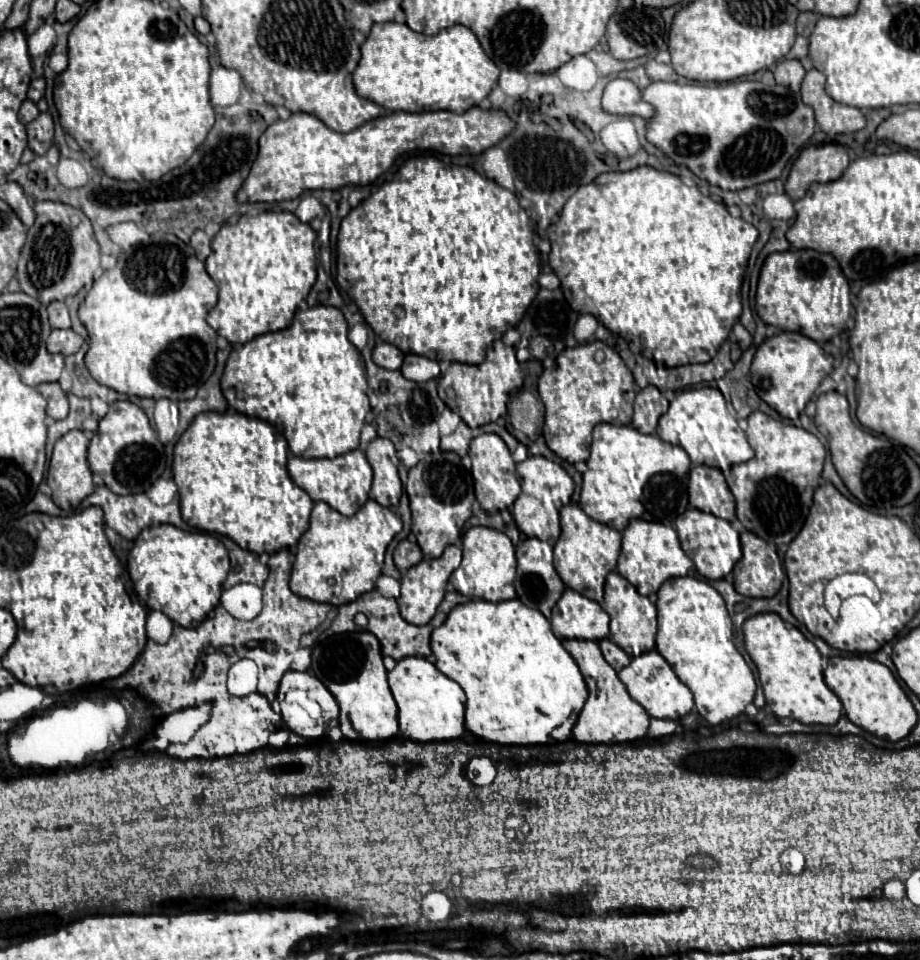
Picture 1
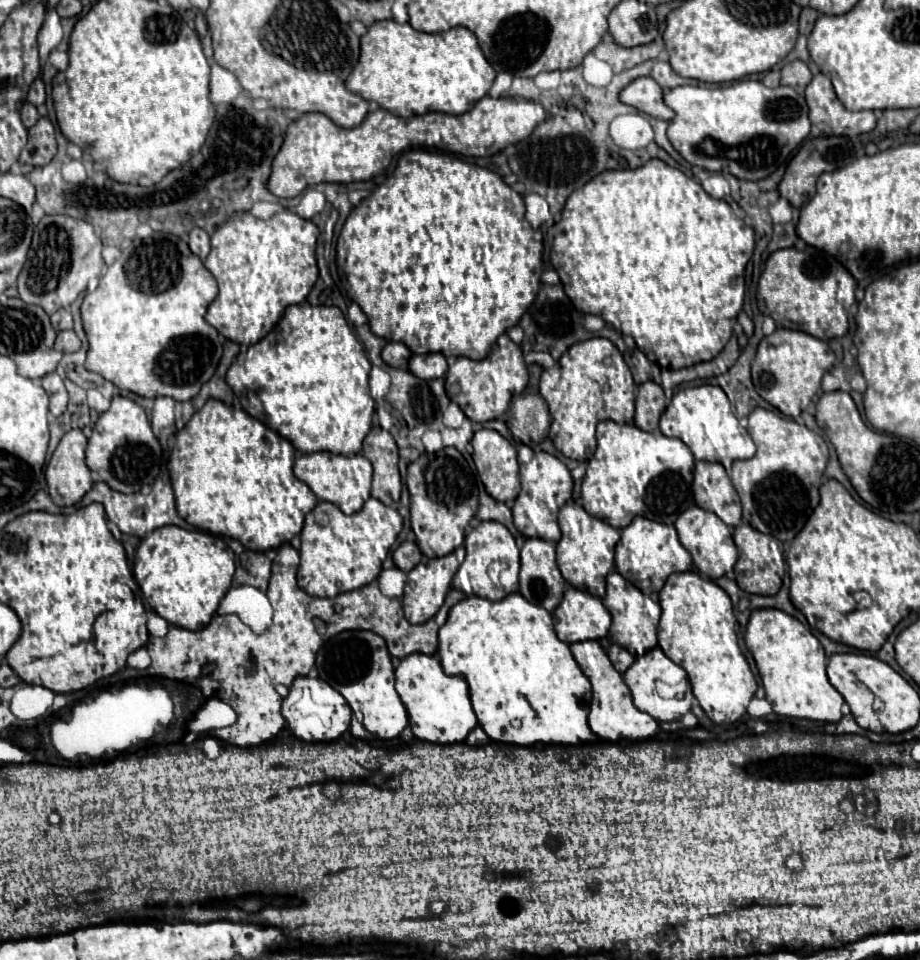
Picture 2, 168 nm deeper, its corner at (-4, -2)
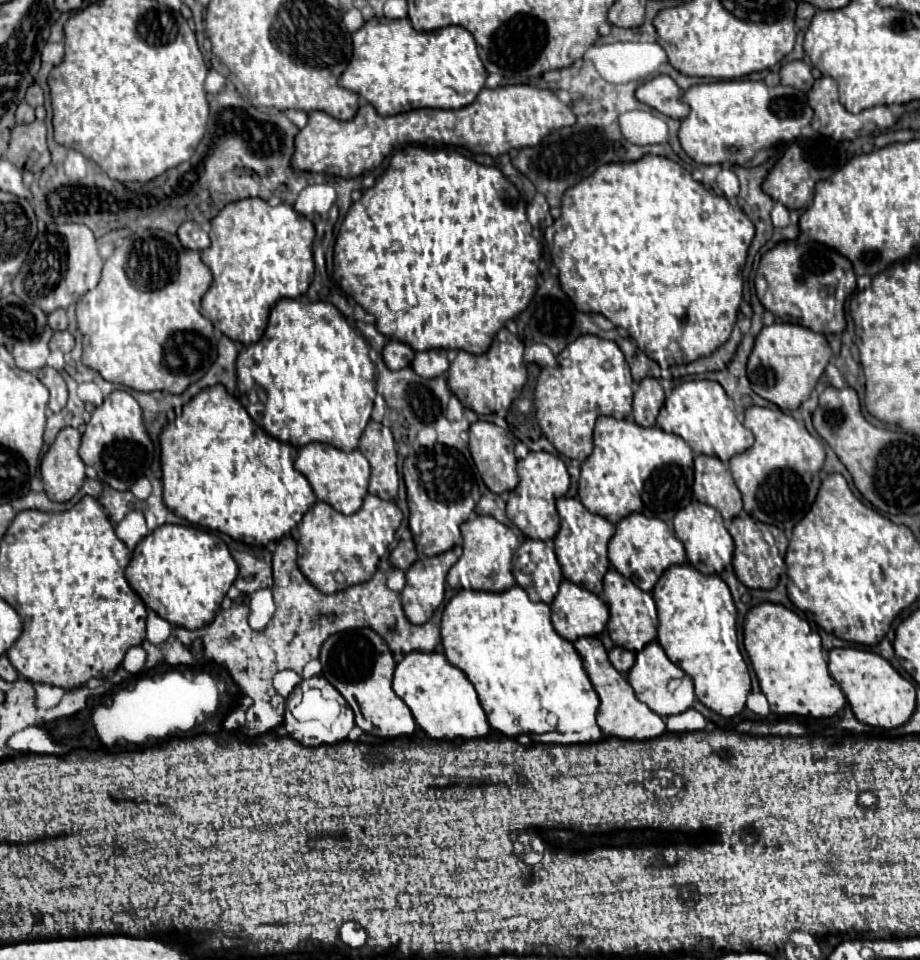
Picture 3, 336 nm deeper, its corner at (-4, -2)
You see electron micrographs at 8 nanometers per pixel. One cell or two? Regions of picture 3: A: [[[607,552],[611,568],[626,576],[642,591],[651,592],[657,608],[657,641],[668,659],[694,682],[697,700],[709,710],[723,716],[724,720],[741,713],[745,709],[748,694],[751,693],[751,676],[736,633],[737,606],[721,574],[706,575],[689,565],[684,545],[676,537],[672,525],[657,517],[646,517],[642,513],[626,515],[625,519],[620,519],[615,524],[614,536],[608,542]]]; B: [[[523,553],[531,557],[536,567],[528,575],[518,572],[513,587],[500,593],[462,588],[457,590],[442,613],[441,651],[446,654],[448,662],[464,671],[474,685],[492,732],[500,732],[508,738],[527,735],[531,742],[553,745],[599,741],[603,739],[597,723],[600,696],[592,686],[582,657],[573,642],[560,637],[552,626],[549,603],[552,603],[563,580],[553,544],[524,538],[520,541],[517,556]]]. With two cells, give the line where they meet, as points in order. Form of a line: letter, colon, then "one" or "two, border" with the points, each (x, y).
A: two, border (686, 563), (675, 563), (668, 566), (650, 589), (651, 591)
B: two, border (516, 584), (533, 601), (542, 601), (548, 604)

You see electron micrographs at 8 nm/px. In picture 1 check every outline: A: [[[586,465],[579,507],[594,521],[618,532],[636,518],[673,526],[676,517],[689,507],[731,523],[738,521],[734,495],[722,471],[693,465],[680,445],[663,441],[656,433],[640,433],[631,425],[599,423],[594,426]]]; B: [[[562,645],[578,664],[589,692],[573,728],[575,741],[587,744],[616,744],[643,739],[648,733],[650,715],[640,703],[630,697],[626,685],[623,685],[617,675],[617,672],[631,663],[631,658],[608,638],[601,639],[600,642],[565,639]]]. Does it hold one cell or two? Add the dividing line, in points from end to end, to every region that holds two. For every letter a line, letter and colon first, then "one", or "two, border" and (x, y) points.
A: two, border (693, 465), (687, 475), (687, 501), (690, 506)
B: two, border (599, 642), (601, 655), (617, 671)

